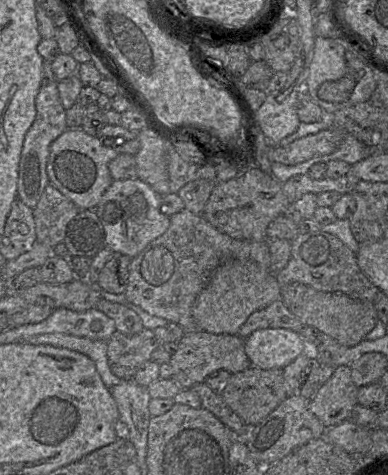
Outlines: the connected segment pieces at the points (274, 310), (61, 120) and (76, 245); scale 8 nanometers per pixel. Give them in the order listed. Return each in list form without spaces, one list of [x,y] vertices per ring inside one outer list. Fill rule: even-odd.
[[[279,299],[267,307],[253,312],[238,331],[238,336],[246,339],[258,329],[285,328],[300,333],[301,321]]]
[[[57,82],[42,85],[35,98],[36,117],[24,137],[19,160],[17,197],[28,207],[34,209],[49,184],[47,162],[50,145],[67,129],[66,110],[61,104]]]
[[[80,210],[70,221],[63,241],[71,256],[93,258],[106,247],[103,225],[94,210]]]

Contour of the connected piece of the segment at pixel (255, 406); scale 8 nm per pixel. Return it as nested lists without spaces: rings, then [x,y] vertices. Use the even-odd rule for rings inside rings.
[[[252,366],[231,374],[220,395],[248,427],[258,425],[289,396],[283,369],[260,369]]]

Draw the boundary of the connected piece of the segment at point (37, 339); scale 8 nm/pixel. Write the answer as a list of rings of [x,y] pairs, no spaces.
[[[46,333],[31,336],[24,342],[33,345],[51,345],[78,351],[88,356],[96,365],[103,383],[110,389],[122,383],[122,379],[114,375],[108,365],[108,341],[92,340],[63,333]]]

